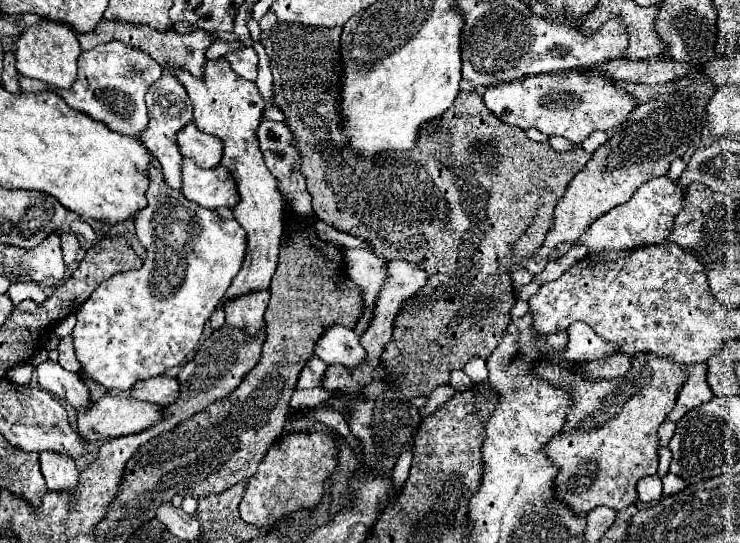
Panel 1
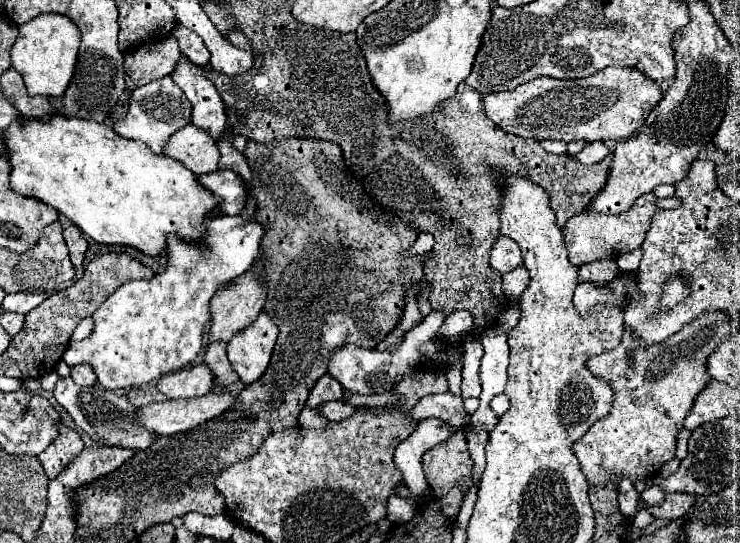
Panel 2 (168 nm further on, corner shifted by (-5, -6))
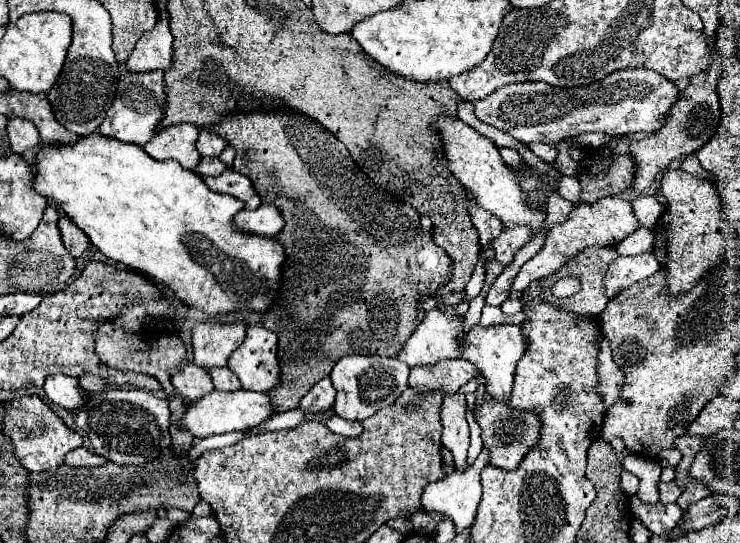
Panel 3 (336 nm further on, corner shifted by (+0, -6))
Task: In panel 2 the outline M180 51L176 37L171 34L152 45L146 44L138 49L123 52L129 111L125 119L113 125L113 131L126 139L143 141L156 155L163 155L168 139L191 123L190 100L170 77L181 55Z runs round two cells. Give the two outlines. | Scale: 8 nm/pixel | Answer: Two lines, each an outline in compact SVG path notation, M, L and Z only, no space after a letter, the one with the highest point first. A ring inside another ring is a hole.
M171 34L152 45L146 44L123 52L127 91L171 75L181 55L180 51L176 37Z
M170 75L156 79L129 91L129 111L121 122L113 125L113 131L135 141L143 141L156 155L164 154L166 142L176 131L191 123L192 106L182 89Z

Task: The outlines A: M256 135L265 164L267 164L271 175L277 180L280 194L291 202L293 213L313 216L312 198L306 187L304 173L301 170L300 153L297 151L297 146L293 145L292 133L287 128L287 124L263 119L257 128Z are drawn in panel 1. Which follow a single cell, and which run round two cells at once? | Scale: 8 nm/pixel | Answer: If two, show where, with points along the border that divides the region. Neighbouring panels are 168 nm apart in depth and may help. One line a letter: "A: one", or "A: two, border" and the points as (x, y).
A: one

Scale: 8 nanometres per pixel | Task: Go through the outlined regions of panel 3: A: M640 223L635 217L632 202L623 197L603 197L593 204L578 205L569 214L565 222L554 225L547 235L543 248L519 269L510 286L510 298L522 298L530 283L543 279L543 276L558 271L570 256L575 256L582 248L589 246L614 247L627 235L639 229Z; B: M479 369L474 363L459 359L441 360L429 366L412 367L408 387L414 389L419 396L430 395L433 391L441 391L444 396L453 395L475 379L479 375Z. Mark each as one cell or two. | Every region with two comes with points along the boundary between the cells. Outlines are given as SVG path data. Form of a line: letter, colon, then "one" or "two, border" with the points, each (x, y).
A: one
B: one

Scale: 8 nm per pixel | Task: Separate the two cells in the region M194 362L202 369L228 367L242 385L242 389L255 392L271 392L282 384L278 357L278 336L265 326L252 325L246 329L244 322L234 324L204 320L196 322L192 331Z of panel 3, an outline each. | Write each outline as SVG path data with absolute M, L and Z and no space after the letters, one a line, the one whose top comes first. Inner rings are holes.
M204 320L196 322L192 331L194 362L202 369L228 367L231 354L240 347L246 336L244 322L234 324Z
M259 324L248 327L242 345L231 354L228 369L237 375L242 389L271 392L282 384L278 336Z

